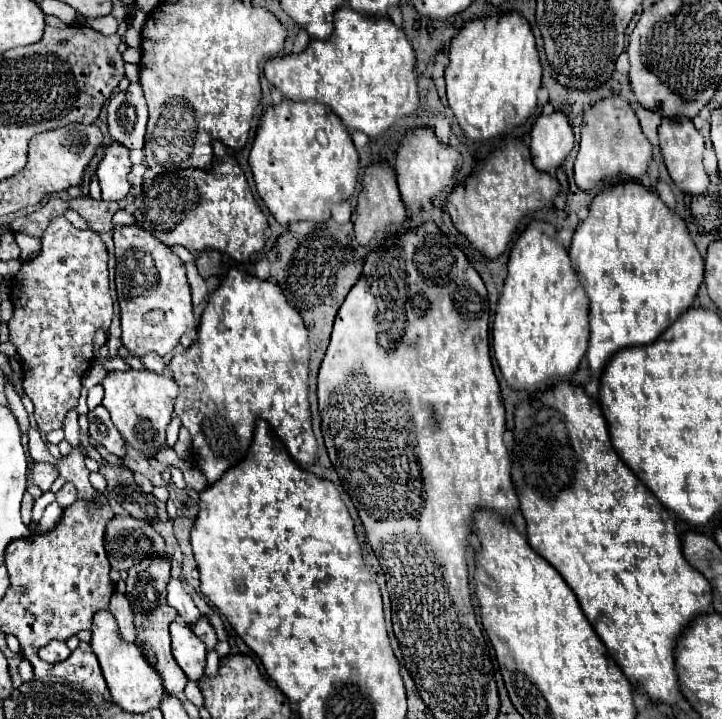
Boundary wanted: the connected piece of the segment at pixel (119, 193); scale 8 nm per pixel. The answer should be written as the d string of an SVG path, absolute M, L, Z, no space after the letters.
M112 142L106 148L106 154L96 172L100 188L102 188L102 200L118 202L128 196L132 188L126 178L130 168L132 168L132 162L128 158L128 148L118 142Z

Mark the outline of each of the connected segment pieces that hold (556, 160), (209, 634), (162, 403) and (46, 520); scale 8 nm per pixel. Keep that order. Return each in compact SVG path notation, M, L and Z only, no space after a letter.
M564 114L538 116L530 132L532 162L540 172L554 174L574 148L574 134Z
M200 618L196 624L192 624L192 630L194 630L194 634L206 644L208 652L216 648L218 638L216 638L216 632L214 632L214 628L210 626L210 622L208 622L206 618Z
M128 370L128 372L110 372L104 382L104 400L102 406L110 412L110 418L126 444L132 448L152 454L166 446L166 428L172 420L174 400L178 394L178 386L172 378L162 374L154 374L148 370Z
M52 502L52 504L48 504L46 506L46 510L44 510L44 516L42 516L42 520L38 522L38 534L44 534L44 532L50 532L58 522L60 522L60 518L62 518L62 512L64 512L64 508L58 504L58 502Z

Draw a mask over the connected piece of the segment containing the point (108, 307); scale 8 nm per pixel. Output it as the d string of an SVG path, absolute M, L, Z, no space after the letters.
M64 216L50 220L44 236L40 238L40 254L24 262L20 272L12 278L12 304L14 316L8 322L10 340L16 344L24 370L24 394L34 402L34 418L40 432L48 434L62 428L62 420L68 410L76 408L80 396L80 382L84 372L94 360L94 336L98 330L110 328L112 322L112 298L109 292L108 252L90 226L80 230L72 226Z

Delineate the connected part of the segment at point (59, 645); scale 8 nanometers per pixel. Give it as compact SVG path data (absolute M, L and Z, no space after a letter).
M50 640L44 648L40 648L38 654L40 654L40 658L44 658L44 662L56 664L56 662L62 662L70 656L70 648L60 640Z

